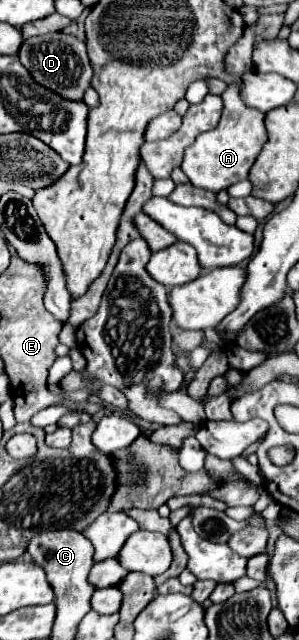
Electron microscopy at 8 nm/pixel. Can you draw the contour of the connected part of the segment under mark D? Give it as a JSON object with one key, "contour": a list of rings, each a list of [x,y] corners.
{"contour":[[[49,33],[49,35],[25,39],[23,45],[21,45],[21,49],[19,49],[19,59],[31,71],[31,75],[33,75],[33,79],[37,83],[41,83],[47,89],[63,95],[65,99],[81,101],[85,89],[91,85],[93,69],[89,65],[85,43],[79,41],[73,35]]]}

